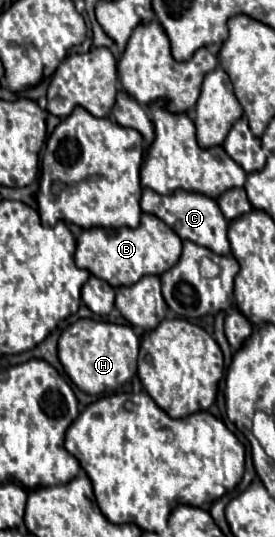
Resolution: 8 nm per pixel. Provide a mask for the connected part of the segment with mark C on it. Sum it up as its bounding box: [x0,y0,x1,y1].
[141,189,231,255]

